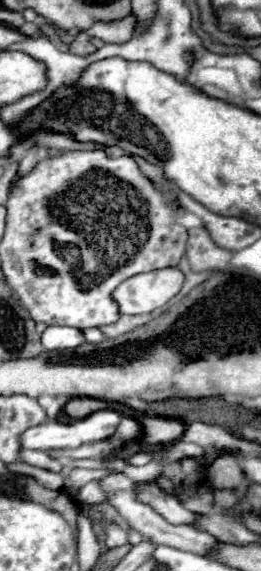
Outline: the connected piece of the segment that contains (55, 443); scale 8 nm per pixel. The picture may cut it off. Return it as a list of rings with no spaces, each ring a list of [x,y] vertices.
[[[99,410],[93,412],[81,420],[71,420],[67,424],[63,422],[47,422],[43,426],[35,426],[31,430],[27,430],[27,434],[23,434],[23,448],[31,448],[31,450],[63,450],[63,448],[77,448],[83,444],[93,444],[99,440],[105,440],[109,436],[113,436],[113,432],[117,430],[121,422],[121,414],[113,412],[113,410]]]

